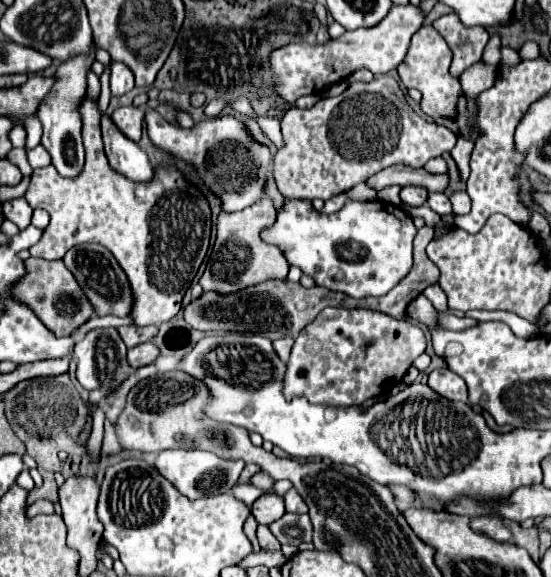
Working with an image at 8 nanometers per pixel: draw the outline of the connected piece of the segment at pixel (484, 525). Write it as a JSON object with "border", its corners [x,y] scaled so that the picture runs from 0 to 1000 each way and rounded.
{"border":[[[868,894],[868,898],[857,898],[853,901],[853,915],[860,922],[871,922],[871,925],[882,925],[886,932],[900,936],[900,939],[926,939],[929,936],[929,925],[926,919],[915,912],[915,905],[900,894]]]}

